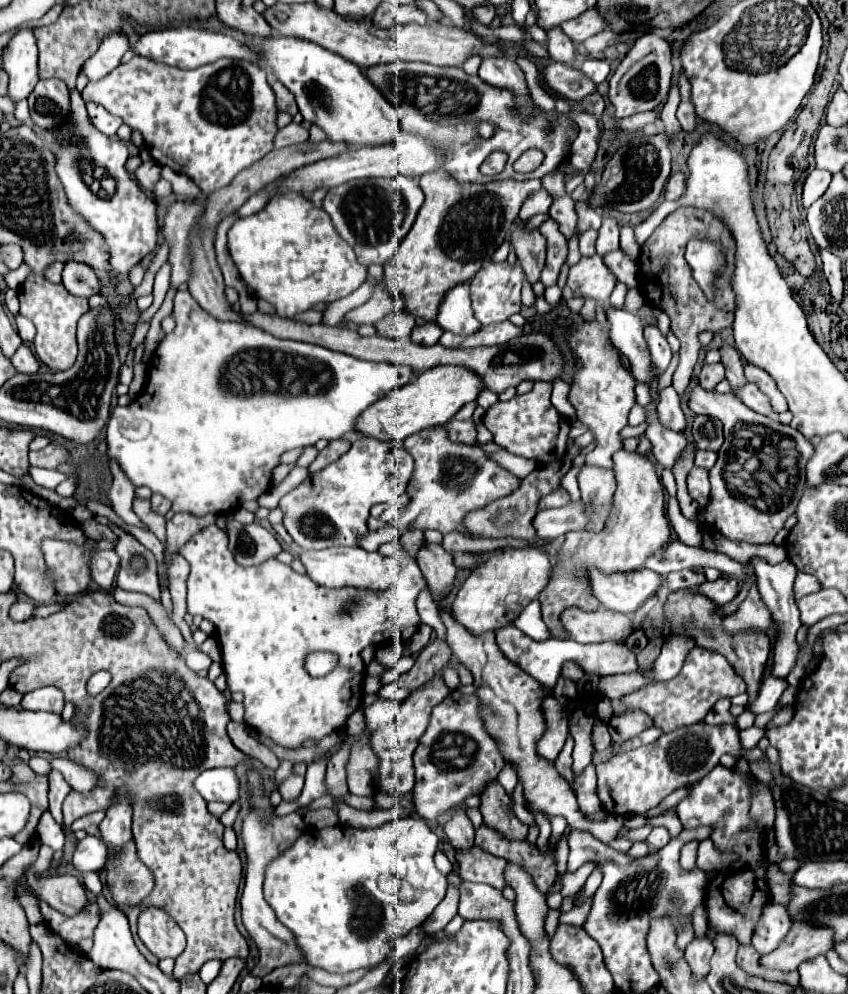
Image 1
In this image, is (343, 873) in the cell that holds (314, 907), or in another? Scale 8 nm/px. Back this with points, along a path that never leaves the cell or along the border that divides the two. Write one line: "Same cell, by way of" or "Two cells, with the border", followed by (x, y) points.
Same cell, by way of (322, 901)

